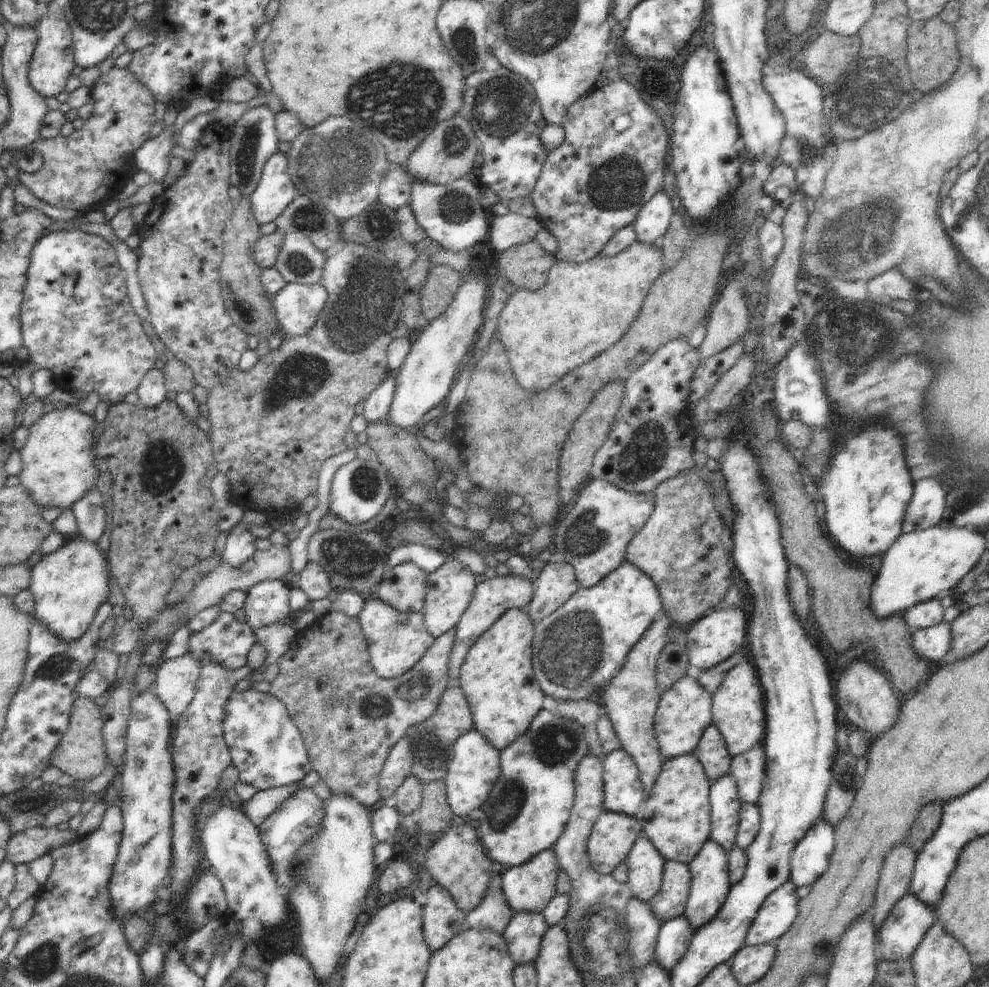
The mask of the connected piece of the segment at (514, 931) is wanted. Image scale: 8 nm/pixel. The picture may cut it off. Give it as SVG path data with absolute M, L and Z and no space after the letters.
M520 912L514 915L503 934L514 966L535 964L548 927L543 913Z

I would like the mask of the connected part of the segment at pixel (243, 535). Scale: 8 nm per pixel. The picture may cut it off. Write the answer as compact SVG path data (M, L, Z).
M238 522L227 537L222 561L232 568L240 568L257 551L254 544L256 539L246 523Z

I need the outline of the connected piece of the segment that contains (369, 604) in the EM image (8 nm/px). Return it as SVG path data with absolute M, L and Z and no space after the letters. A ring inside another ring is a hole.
M366 597L364 608L357 617L366 637L370 664L376 674L383 679L395 679L416 666L435 639L424 626L421 611L400 612L382 600Z

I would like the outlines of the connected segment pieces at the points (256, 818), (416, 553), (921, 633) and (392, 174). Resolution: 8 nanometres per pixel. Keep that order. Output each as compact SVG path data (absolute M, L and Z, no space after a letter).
M292 783L288 786L272 787L257 791L252 798L243 804L242 811L245 815L258 826L264 822L271 812L274 812L284 800L288 800L294 792L298 792L301 786L298 783Z
M405 544L400 548L389 551L386 570L392 570L395 566L405 562L413 562L418 568L422 568L424 572L431 573L441 563L444 563L448 557L447 554L442 554L438 550L432 550L432 548L426 548L426 546L420 546L420 544Z
M943 620L936 626L913 632L912 648L914 652L926 660L940 660L950 650L951 628L951 623Z
M398 165L384 176L378 189L377 201L397 211L409 203L412 190L412 177L407 173L405 165Z

